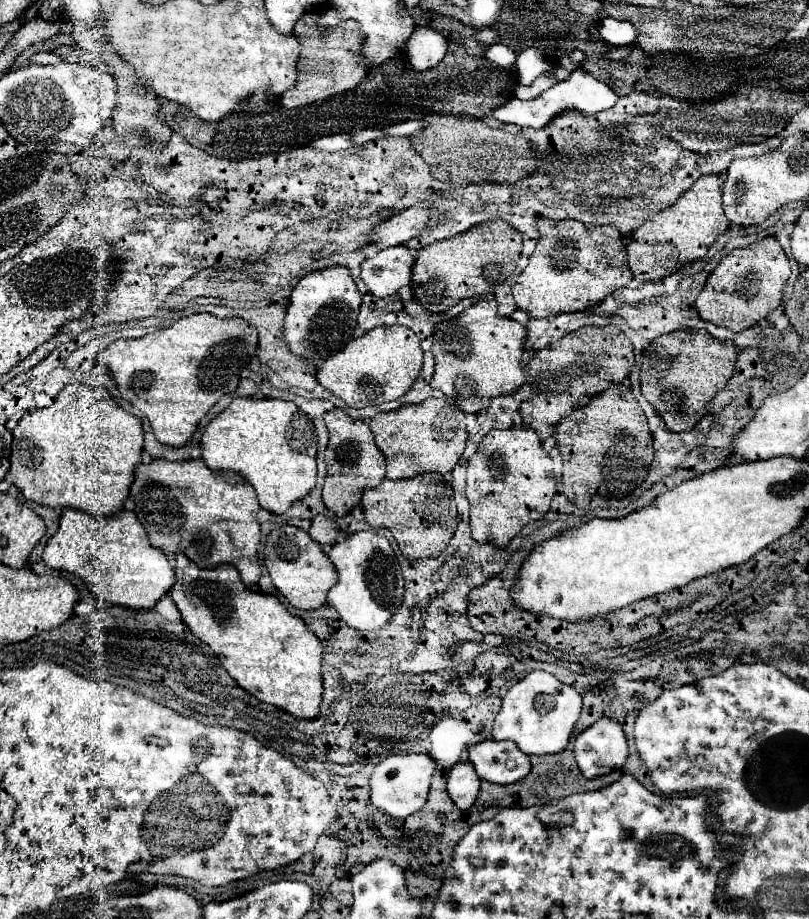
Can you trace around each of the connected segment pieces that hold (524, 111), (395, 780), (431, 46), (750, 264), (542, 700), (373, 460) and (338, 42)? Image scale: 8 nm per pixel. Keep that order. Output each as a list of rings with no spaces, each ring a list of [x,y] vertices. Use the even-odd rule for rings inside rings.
[[[575,71],[567,81],[553,85],[551,89],[543,91],[541,97],[533,99],[533,101],[521,101],[521,99],[511,99],[507,101],[503,107],[493,109],[491,117],[499,123],[513,123],[519,127],[533,127],[533,129],[541,129],[547,127],[557,115],[565,113],[565,111],[577,111],[583,117],[591,117],[599,111],[607,111],[617,103],[617,95],[601,81],[593,79],[589,73],[585,71]]]
[[[391,755],[383,759],[371,775],[371,803],[397,819],[413,815],[427,801],[433,771],[435,761],[429,755]]]
[[[417,27],[407,41],[407,59],[417,71],[435,67],[447,53],[447,41],[429,27]]]
[[[765,237],[747,249],[735,249],[725,255],[717,269],[709,275],[705,289],[695,301],[697,313],[703,321],[727,327],[731,331],[745,331],[779,307],[789,275],[789,259],[775,237]]]
[[[531,671],[527,677],[517,681],[503,697],[501,711],[495,717],[493,737],[497,741],[513,741],[525,755],[547,755],[561,753],[569,745],[569,737],[581,713],[581,695],[555,679],[545,671]]]
[[[343,409],[325,413],[325,425],[329,429],[329,445],[325,451],[327,477],[323,485],[323,503],[331,513],[341,517],[361,503],[365,489],[377,487],[385,479],[385,457],[377,449],[369,425],[361,419],[351,419]]]
[[[307,13],[305,17],[301,17],[295,23],[293,33],[297,35],[297,39],[301,43],[301,53],[299,53],[299,59],[297,59],[297,83],[295,83],[295,89],[285,91],[281,95],[285,109],[305,107],[309,103],[327,99],[331,95],[351,91],[367,75],[365,67],[359,65],[363,37],[361,37],[361,33],[357,29],[357,23],[345,21],[335,31],[331,31],[331,35],[319,37],[317,27],[313,23],[313,13]]]

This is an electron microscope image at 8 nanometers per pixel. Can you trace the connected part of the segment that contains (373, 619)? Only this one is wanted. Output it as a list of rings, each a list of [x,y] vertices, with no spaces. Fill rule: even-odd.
[[[361,531],[361,533],[345,537],[343,541],[335,543],[331,547],[325,547],[325,553],[331,559],[331,563],[335,565],[337,575],[339,575],[337,585],[327,593],[327,605],[337,609],[341,619],[349,627],[353,627],[355,631],[383,629],[391,621],[391,617],[397,613],[397,609],[403,601],[403,575],[401,575],[397,557],[395,557],[389,541],[383,535],[375,533],[375,531]]]

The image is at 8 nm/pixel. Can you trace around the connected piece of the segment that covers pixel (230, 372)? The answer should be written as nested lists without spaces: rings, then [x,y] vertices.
[[[209,313],[189,315],[175,321],[171,327],[147,333],[141,339],[115,341],[97,355],[97,363],[107,367],[117,381],[119,395],[133,407],[145,413],[151,423],[151,431],[159,443],[169,447],[181,447],[195,433],[199,421],[207,411],[227,393],[233,393],[239,385],[241,371],[251,363],[257,349],[257,335],[243,319],[217,319]]]

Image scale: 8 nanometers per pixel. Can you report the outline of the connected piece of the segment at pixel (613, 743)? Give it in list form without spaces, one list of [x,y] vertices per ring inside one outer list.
[[[609,717],[599,719],[575,739],[575,761],[587,779],[621,769],[627,759],[627,739],[621,725]]]

